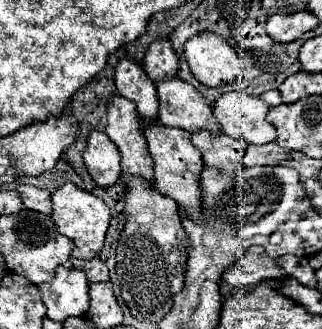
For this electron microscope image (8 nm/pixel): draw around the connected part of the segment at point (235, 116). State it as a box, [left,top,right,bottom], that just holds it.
[214,92,276,144]

